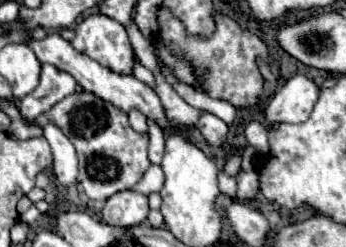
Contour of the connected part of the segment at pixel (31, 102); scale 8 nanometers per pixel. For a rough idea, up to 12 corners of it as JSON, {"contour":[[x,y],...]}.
{"contour":[[43,64],[41,82],[21,98],[19,112],[33,120],[73,94],[71,74]]}

